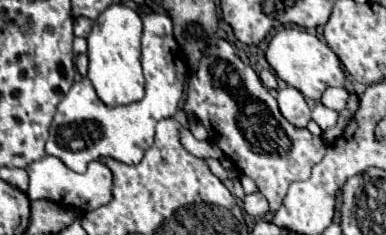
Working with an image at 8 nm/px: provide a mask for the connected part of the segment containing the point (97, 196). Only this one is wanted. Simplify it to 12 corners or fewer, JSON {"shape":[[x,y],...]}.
{"shape":[[44,156],[26,166],[28,198],[94,210],[112,200],[112,170],[84,174]]}

